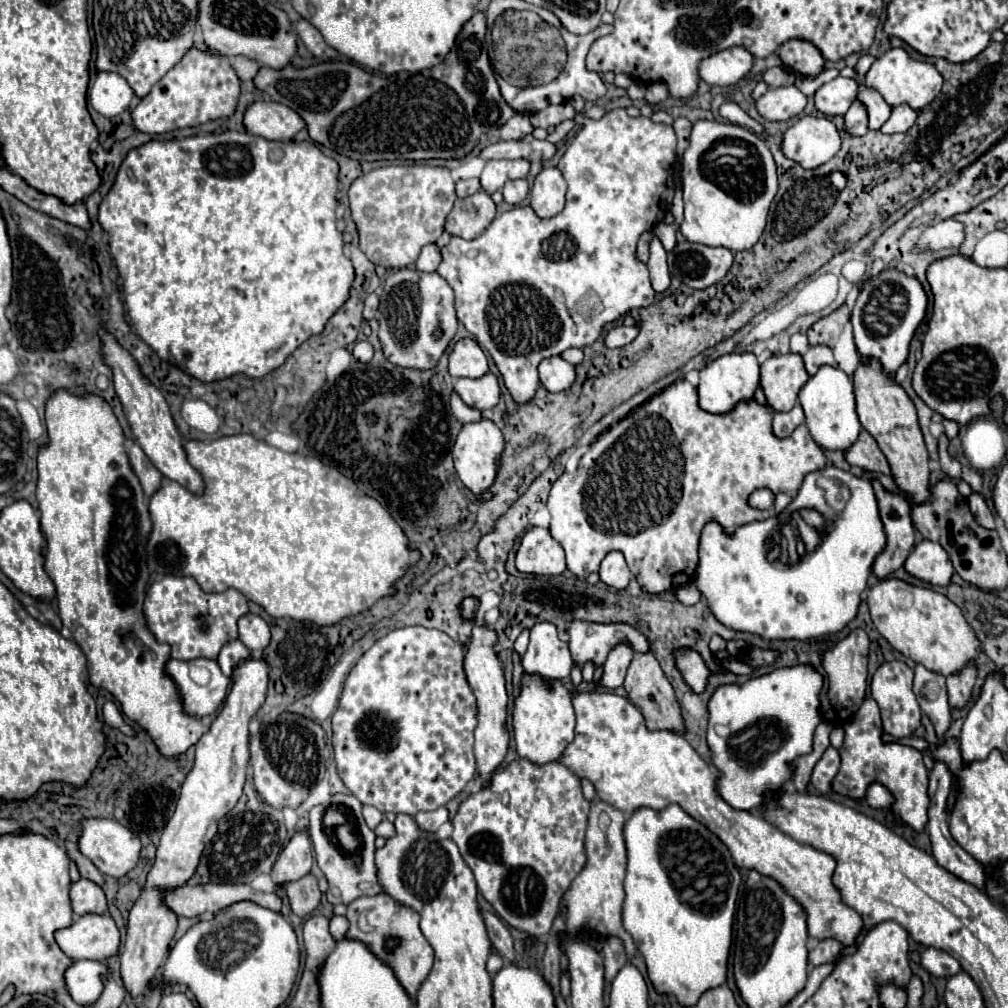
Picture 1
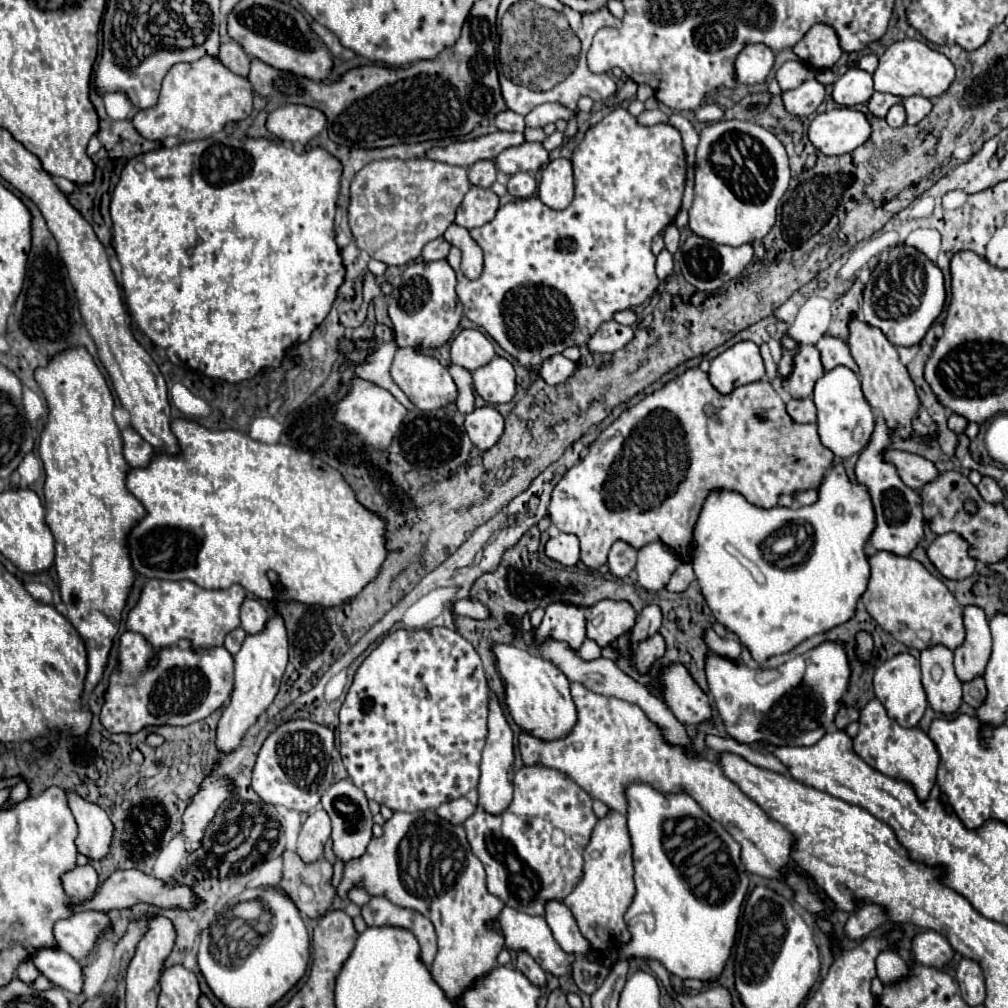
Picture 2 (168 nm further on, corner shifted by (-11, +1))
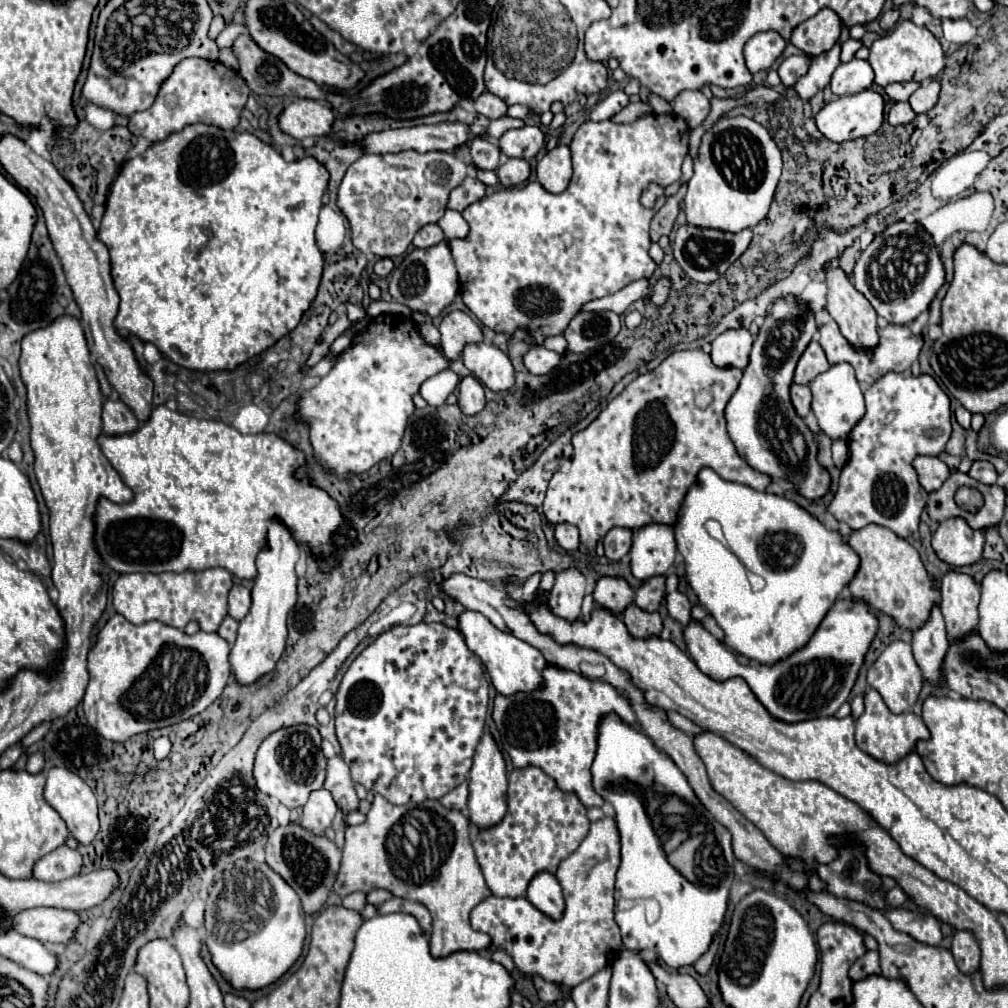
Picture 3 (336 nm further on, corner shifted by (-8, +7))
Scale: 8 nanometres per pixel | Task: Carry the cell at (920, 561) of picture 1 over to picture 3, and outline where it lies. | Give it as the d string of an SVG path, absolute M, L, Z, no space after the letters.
M960 516L940 522L932 536L932 548L950 566L974 564L982 558L986 530L972 530Z

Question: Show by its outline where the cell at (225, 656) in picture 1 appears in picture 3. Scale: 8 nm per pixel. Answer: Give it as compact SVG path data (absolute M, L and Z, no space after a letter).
M226 616L218 628L218 634L228 642L228 644L234 644L236 640L236 630L238 630L238 622L230 616Z

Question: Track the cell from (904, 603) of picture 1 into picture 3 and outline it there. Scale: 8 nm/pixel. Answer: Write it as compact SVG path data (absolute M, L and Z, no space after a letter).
M878 524L854 530L846 542L860 558L856 576L848 582L852 596L864 600L872 610L892 616L902 628L920 628L928 620L932 606L940 602L940 592L932 588L932 578L926 572L916 548L908 544L908 540Z

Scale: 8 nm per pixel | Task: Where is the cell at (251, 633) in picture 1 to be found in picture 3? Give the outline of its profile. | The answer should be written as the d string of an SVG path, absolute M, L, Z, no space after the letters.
M234 584L228 592L228 614L234 618L234 620L242 620L248 610L250 610L250 590L244 588L242 584Z

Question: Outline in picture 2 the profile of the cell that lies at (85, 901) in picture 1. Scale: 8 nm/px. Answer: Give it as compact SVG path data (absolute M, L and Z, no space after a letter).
M91 864L77 866L71 872L63 874L63 888L73 898L73 902L83 902L83 898L91 898L95 890L99 890L99 878Z

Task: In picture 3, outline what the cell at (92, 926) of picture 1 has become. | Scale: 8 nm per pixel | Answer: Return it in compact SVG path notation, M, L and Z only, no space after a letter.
M28 908L12 916L12 928L16 932L40 942L66 944L68 940L72 940L78 924L80 918L76 912L58 908Z

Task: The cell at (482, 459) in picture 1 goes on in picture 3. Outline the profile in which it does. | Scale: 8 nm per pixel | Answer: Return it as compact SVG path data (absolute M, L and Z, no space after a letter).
M468 374L460 380L458 384L458 406L464 414L472 416L478 414L484 408L486 400L484 400L484 388L480 384L480 380L476 380L476 376Z

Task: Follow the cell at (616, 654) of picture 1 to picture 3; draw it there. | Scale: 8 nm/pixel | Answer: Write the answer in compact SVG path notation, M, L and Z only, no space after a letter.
M654 576L648 578L640 584L640 588L636 588L636 596L634 596L634 604L640 606L642 610L654 612L658 610L662 598L666 592L666 576Z

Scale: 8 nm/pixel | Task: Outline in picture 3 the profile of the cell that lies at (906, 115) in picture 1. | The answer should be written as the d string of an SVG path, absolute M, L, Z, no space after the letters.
M936 80L928 82L928 84L922 84L912 96L910 96L910 106L916 114L922 114L922 112L928 112L936 100L938 100L938 94L940 94L940 84Z

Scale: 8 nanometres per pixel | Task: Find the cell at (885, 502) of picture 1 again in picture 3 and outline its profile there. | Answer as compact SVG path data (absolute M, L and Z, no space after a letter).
M888 372L880 380L876 380L866 392L866 414L864 418L852 428L848 436L850 460L842 468L838 490L828 506L830 514L836 520L846 522L852 530L864 528L866 524L880 524L890 528L900 538L908 538L918 530L920 514L926 506L928 492L920 486L918 474L912 466L916 456L938 456L944 452L946 442L950 440L952 426L950 426L950 398L938 386L938 382L928 374L902 374L902 372Z

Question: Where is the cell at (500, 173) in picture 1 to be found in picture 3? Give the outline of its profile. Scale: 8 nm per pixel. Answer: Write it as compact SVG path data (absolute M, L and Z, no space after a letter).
M522 126L516 130L508 130L502 134L502 138L498 140L500 150L510 156L510 158L524 158L524 160L532 160L538 150L544 146L544 132L538 126Z

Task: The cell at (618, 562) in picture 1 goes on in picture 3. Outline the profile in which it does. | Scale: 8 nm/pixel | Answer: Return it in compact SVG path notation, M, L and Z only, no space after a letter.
M612 528L606 536L604 536L604 552L606 558L616 562L622 556L626 556L630 552L632 546L632 530L630 528Z

